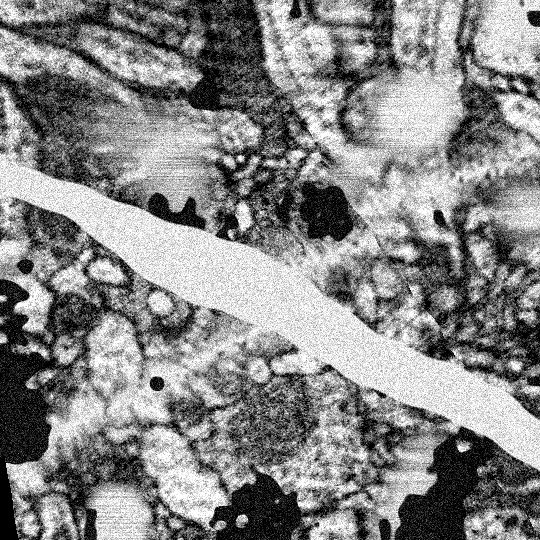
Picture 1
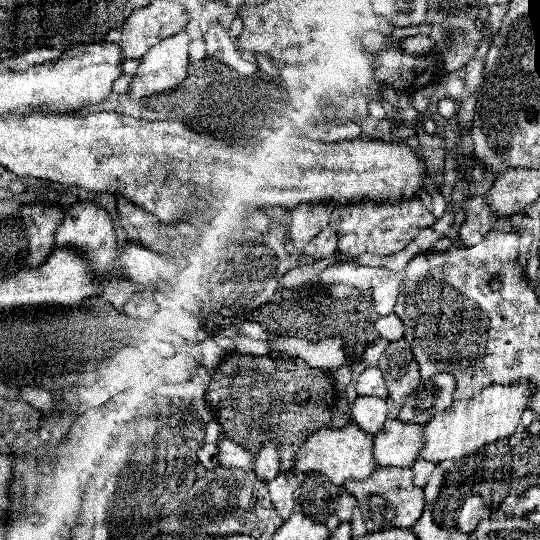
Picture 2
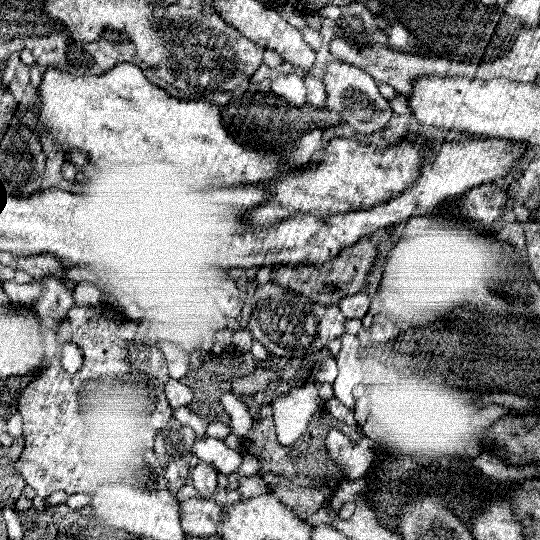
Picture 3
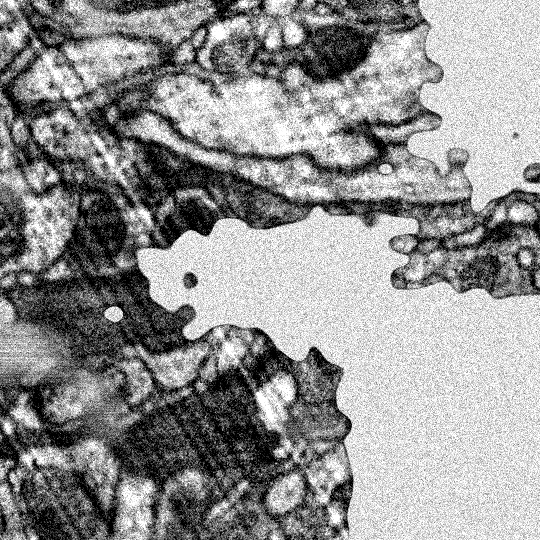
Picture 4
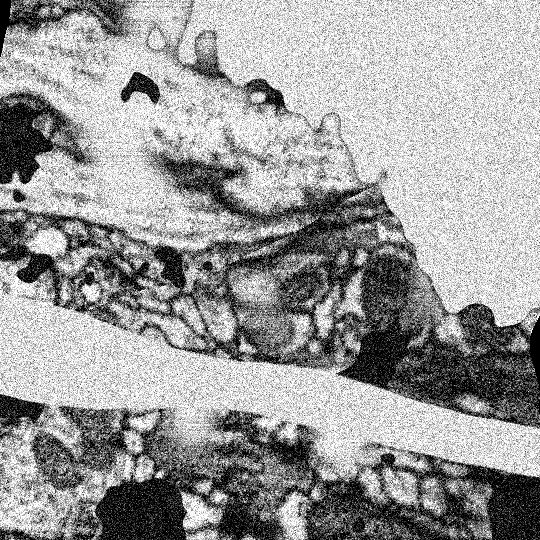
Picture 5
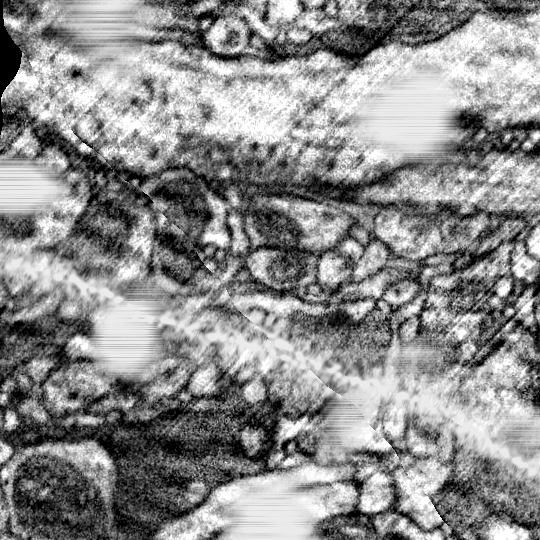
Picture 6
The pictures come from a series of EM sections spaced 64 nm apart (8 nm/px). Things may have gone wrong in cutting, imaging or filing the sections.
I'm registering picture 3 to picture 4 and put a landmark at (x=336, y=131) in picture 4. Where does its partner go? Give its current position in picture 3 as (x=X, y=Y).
(x=263, y=196)

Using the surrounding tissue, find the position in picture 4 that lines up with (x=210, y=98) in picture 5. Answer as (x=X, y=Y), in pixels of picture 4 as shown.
(x=404, y=54)

